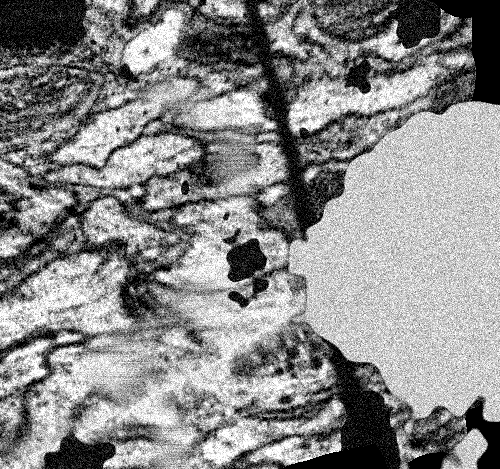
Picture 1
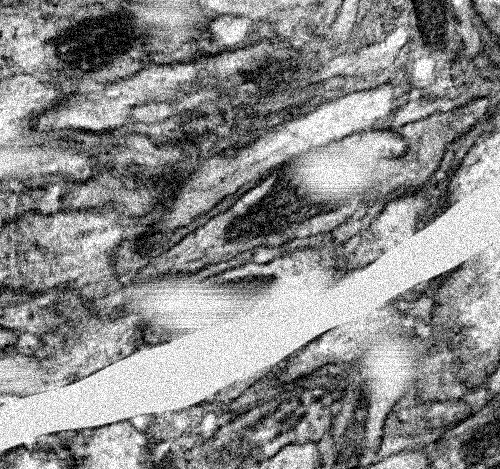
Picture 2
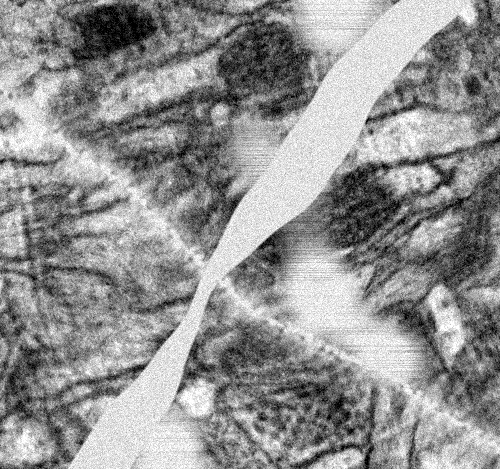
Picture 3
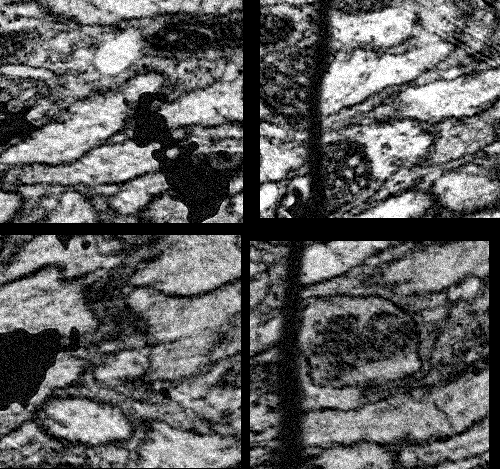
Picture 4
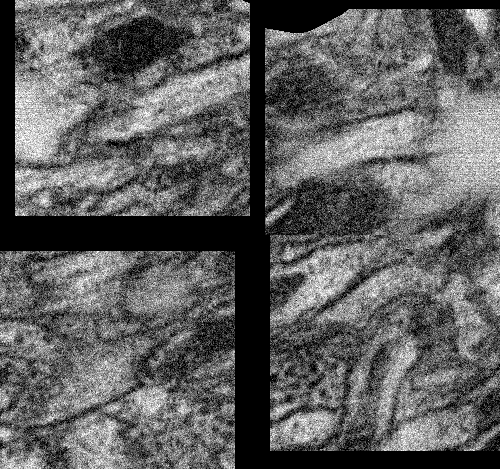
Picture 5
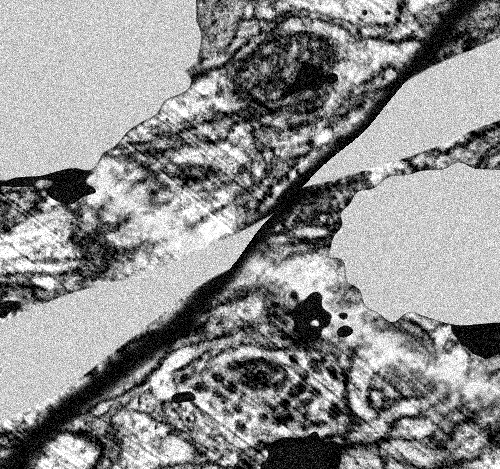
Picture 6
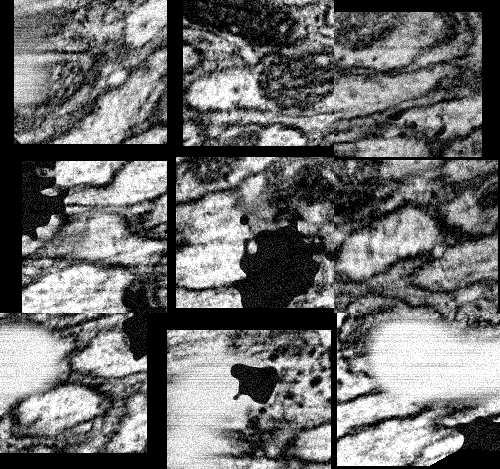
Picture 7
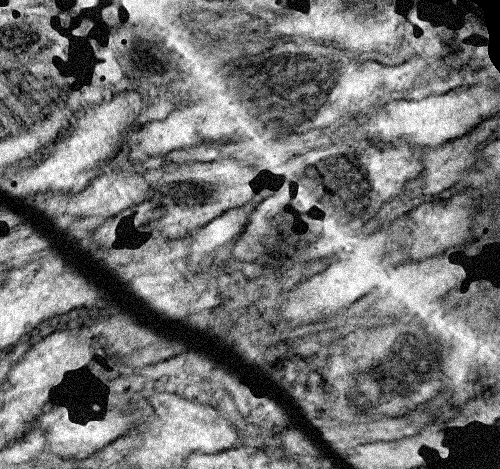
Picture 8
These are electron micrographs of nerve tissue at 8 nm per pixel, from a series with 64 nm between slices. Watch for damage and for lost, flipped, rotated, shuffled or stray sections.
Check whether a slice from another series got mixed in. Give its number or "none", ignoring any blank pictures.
none

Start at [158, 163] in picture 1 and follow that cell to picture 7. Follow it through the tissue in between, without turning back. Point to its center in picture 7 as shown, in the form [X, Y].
[148, 177]

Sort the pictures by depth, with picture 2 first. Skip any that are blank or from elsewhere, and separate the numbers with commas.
2, 5, 3, 6, 8, 4, 7, 1

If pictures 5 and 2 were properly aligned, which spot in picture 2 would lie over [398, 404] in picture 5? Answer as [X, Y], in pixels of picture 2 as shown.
[384, 436]

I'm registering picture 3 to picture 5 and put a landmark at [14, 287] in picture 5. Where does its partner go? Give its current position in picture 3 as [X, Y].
[11, 241]

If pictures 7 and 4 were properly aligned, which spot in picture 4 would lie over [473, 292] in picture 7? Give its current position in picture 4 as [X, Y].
[473, 285]

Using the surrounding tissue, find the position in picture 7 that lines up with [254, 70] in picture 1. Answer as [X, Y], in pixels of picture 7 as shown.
[264, 52]

